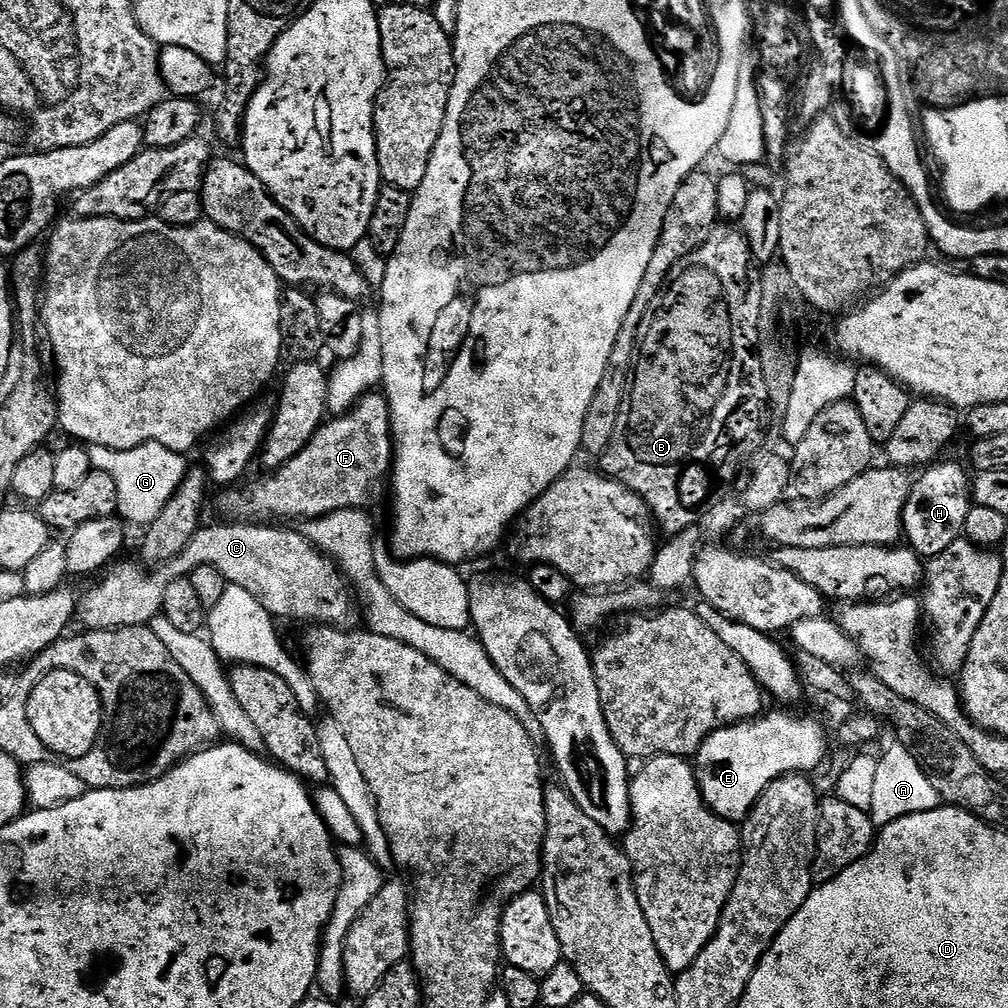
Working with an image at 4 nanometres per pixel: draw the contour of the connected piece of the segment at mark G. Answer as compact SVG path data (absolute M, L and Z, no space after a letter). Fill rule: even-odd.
M143 444L130 450L93 447L91 454L93 469L110 474L118 482L123 517L143 526L151 526L164 513L190 471L181 453L161 444Z

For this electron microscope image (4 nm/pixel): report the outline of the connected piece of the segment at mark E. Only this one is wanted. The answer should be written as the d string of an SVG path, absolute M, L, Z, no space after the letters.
M791 711L772 712L761 715L743 724L732 724L729 728L720 728L713 736L705 740L694 757L694 767L700 777L700 789L704 800L713 812L724 820L733 822L747 821L756 803L768 786L780 776L793 774L812 774L812 771L828 756L828 736L816 720L808 716L791 716Z

